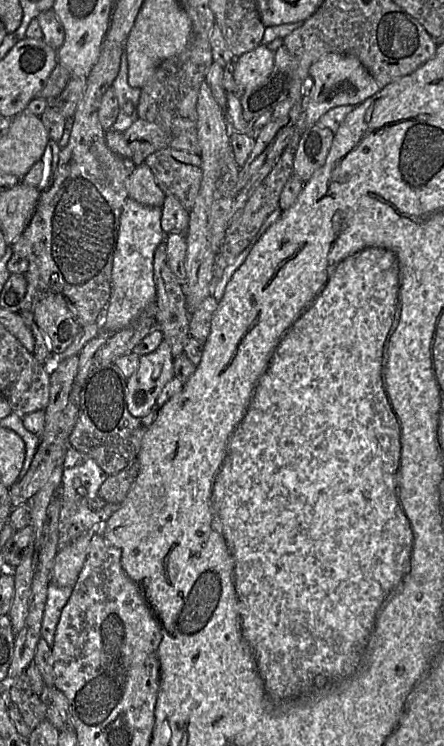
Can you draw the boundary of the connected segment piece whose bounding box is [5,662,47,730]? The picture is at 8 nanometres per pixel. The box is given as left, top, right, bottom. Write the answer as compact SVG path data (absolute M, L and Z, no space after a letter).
M31 662L18 680L9 688L8 693L5 694L8 701L16 705L25 724L31 730L33 730L40 722L47 719L47 707L41 698L45 686L46 684L38 668Z

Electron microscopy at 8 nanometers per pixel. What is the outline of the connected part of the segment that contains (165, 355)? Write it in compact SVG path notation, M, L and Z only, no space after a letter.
M166 340L155 351L139 357L136 372L127 378L127 408L132 416L143 417L156 408L164 386L175 377L173 360Z

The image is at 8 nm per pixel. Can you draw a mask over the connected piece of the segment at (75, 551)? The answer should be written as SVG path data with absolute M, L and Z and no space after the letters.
M83 533L58 550L51 571L52 582L58 586L75 585L87 558L93 533Z

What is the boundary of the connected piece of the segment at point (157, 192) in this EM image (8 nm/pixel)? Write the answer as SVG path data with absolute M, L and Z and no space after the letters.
M142 163L126 180L128 197L145 206L162 207L165 194L157 185L150 168Z

